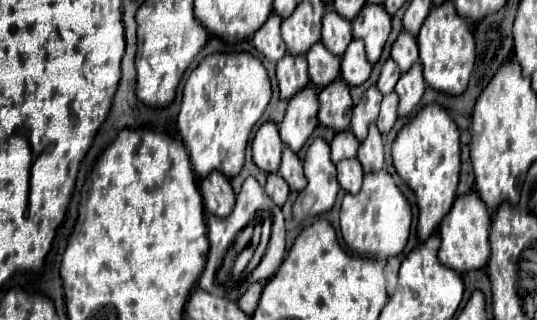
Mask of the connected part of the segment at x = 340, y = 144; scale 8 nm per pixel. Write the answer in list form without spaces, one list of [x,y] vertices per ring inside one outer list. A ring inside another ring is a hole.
[[[344,129],[344,131],[338,131],[330,143],[332,147],[332,161],[338,163],[342,159],[350,159],[350,157],[356,157],[356,151],[358,151],[358,145],[360,141],[356,141],[356,135],[350,131],[350,129]]]

